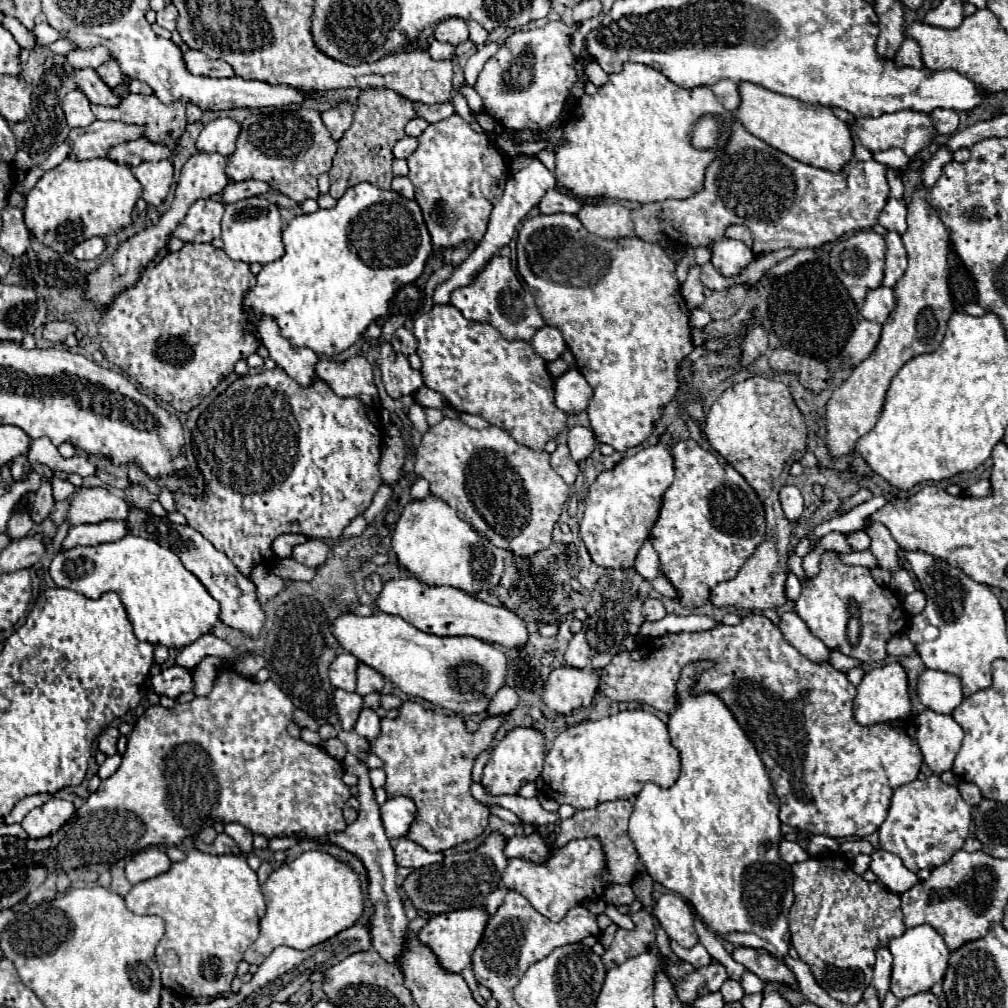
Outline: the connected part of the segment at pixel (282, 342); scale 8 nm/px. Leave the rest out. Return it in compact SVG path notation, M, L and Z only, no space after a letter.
M271 317L259 321L259 337L267 347L269 357L299 385L309 387L315 379L315 363L319 357L307 347L291 347L291 343L279 333L277 323Z

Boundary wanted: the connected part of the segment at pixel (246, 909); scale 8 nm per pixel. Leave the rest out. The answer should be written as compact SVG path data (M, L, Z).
M199 849L189 851L187 853L187 859L181 861L181 863L173 863L173 867L167 873L133 885L133 889L125 897L125 903L127 903L127 909L133 911L133 913L137 913L137 915L157 915L157 917L161 917L165 921L165 935L163 935L163 939L157 945L155 957L157 957L157 965L159 965L159 971L161 971L163 985L169 987L169 989L173 989L173 993L177 997L217 997L217 995L231 995L231 981L235 977L237 965L243 959L243 953L249 949L249 945L257 939L257 935L259 935L259 921L265 915L265 897L261 893L261 885L257 881L257 873L253 869L249 869L247 859L243 855L209 855L209 853L203 853Z

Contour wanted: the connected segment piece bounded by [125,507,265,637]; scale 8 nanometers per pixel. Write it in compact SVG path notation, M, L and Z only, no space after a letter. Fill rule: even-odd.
M129 507L129 515L127 515L125 521L127 521L131 535L157 541L161 547L167 547L181 557L183 565L205 585L209 595L219 601L219 605L221 605L219 619L225 625L239 629L239 631L251 635L251 637L259 635L263 621L265 621L265 613L263 613L263 607L257 601L253 581L243 577L237 571L237 567L233 567L233 563L229 563L229 557L225 553L217 551L197 529L193 529L189 525L175 525L167 517L157 517L151 511L141 509L141 507Z

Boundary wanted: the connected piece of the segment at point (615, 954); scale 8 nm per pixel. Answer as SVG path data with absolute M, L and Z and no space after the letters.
M645 909L631 915L635 929L619 929L609 949L603 953L603 963L607 969L621 965L629 957L637 957L645 951L649 951L655 945L655 925L651 913Z

